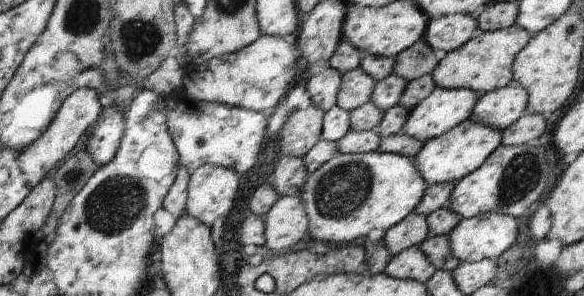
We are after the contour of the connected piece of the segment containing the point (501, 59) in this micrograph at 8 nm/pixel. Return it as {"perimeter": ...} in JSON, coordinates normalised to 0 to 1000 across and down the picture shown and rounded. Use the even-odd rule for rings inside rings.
{"perimeter":[[[884,81],[849,105],[827,105],[825,118],[793,145],[791,159],[767,176],[748,209],[738,247],[743,280],[750,297],[769,304],[801,297],[820,314],[856,301],[877,274],[880,196],[896,159],[901,159],[909,125],[909,111]]]}

